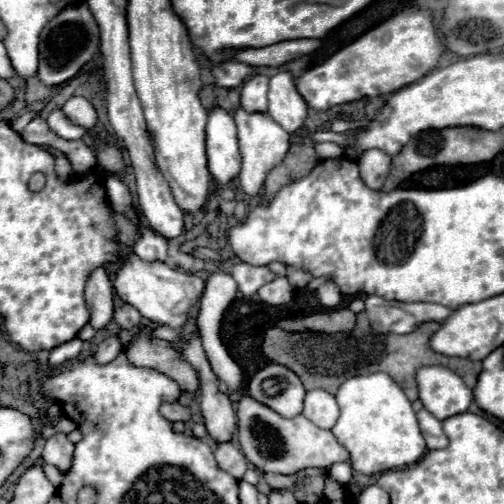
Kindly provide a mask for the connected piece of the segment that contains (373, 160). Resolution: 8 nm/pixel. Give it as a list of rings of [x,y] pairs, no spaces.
[[[366,150],[358,158],[358,166],[362,182],[372,190],[380,190],[390,170],[390,156],[380,150]]]

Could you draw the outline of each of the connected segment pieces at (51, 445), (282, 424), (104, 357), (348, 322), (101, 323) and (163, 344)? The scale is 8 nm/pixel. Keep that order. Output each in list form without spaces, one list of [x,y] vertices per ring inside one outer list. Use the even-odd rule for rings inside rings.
[[[58,432],[46,440],[42,458],[44,458],[44,462],[56,466],[58,470],[62,470],[66,474],[74,462],[74,448],[76,448],[76,444],[70,442],[66,434]]]
[[[242,396],[238,402],[238,442],[246,458],[262,472],[292,474],[310,466],[332,466],[334,462],[346,462],[350,458],[348,450],[336,440],[330,430],[316,428],[302,414],[296,418],[282,418],[272,408],[254,400],[252,396]]]
[[[110,336],[110,338],[106,338],[106,340],[96,348],[94,360],[96,360],[98,364],[108,364],[108,362],[112,362],[120,352],[122,352],[122,342],[120,342],[120,338]]]
[[[348,308],[332,310],[332,312],[318,312],[306,318],[292,318],[282,320],[280,328],[286,332],[324,332],[324,334],[336,334],[336,332],[352,332],[356,322],[356,314]]]
[[[104,268],[90,274],[86,284],[86,304],[90,310],[90,324],[102,332],[114,318],[114,288]]]
[[[138,338],[126,348],[126,358],[132,366],[152,368],[170,380],[178,382],[182,392],[198,390],[198,376],[188,362],[184,362],[170,342],[158,338]]]

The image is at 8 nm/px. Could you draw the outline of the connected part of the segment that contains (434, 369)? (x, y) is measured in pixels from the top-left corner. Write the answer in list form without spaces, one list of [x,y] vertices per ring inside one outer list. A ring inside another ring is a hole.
[[[426,366],[416,374],[420,400],[424,408],[438,420],[468,412],[472,404],[472,390],[462,378],[444,366]]]

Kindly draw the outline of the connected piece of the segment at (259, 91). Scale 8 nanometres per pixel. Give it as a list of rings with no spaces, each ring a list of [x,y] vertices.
[[[262,74],[252,76],[240,88],[240,106],[248,114],[252,112],[266,112],[268,110],[268,78]]]

